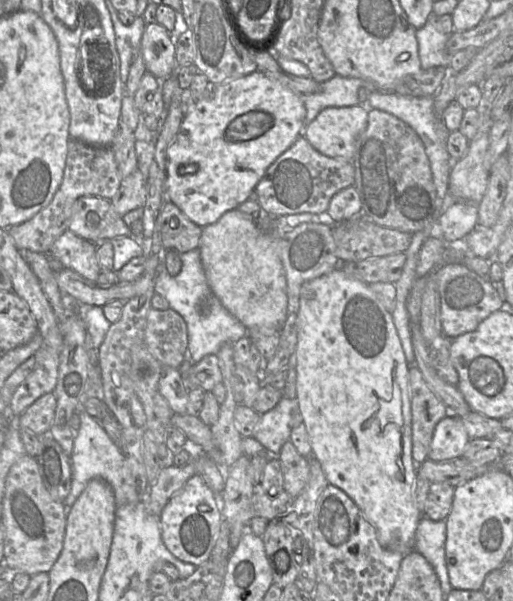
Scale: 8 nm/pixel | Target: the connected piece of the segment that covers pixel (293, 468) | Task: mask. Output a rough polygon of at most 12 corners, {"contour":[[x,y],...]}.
{"contour":[[290,440],[277,458],[284,490],[296,498],[309,480],[309,461]]}

